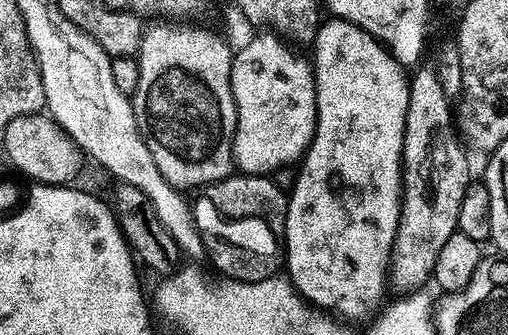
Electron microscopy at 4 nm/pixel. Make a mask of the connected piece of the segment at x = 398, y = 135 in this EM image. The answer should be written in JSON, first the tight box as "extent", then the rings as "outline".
{"extent":[282,16,410,319],"outline":[[[332,16],[329,19],[329,22],[328,19],[321,21],[314,43],[314,138],[317,143],[321,142],[320,147],[315,147],[315,157],[324,162],[324,170],[336,170],[336,166],[348,166],[348,162],[352,162],[352,166],[360,166],[360,162],[364,162],[364,166],[371,167],[373,180],[388,186],[299,186],[294,182],[287,195],[288,211],[284,213],[282,250],[286,255],[287,277],[305,302],[326,312],[345,314],[340,315],[345,319],[360,318],[380,298],[380,286],[383,287],[386,280],[386,259],[399,218],[400,153],[404,147],[404,117],[410,78],[405,67],[396,61],[384,43],[377,42],[374,36],[344,18]]]}

